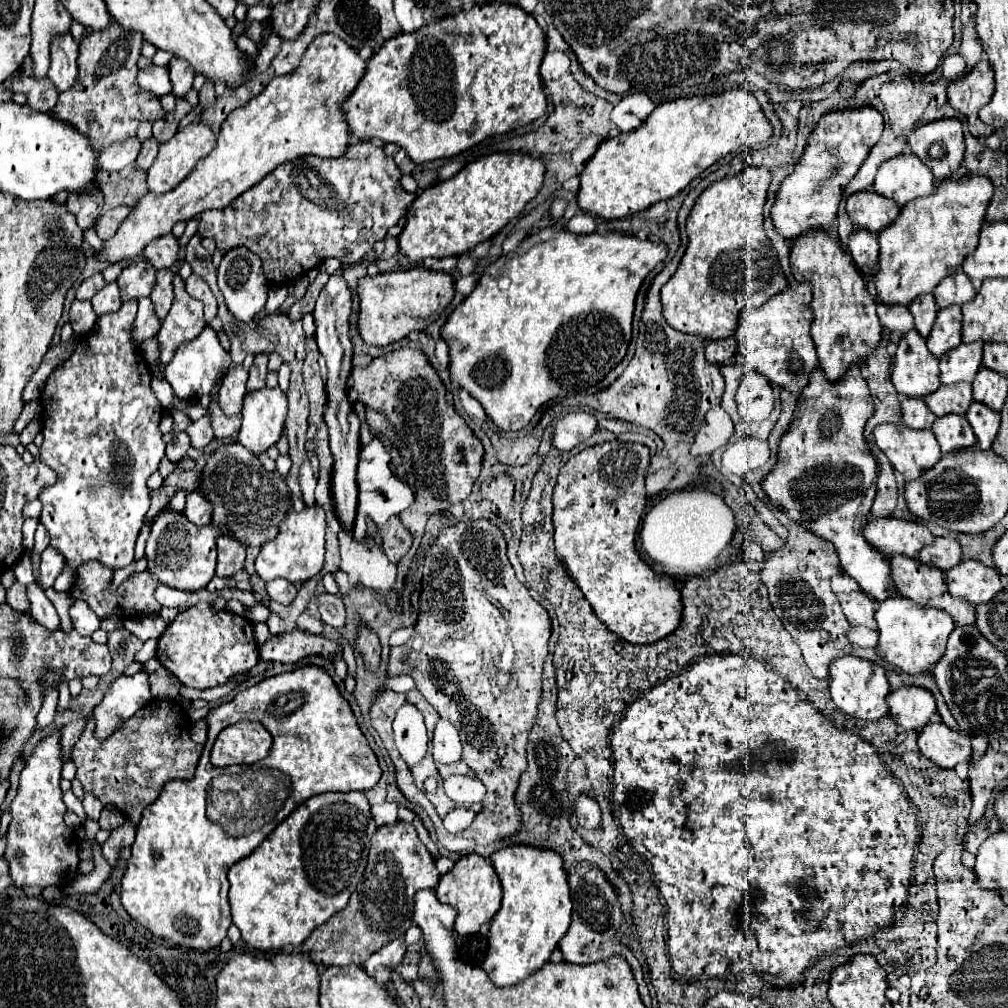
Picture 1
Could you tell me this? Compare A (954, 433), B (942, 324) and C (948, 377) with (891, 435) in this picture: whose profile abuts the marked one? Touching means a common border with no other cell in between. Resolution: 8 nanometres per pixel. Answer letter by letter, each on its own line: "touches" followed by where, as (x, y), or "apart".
A: touches (936, 440)
B: apart
C: apart

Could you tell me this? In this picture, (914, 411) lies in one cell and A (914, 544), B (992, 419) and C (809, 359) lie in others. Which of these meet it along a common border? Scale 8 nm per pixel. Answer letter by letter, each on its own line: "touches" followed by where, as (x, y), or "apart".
A: apart
B: apart
C: apart

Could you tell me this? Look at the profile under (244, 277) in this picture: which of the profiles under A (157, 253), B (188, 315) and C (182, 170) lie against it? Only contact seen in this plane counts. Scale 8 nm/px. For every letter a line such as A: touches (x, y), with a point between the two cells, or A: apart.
A: apart
B: apart
C: apart

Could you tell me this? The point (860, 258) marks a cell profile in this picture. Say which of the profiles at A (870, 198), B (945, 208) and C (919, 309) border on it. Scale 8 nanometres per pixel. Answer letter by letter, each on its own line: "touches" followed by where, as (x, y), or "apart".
A: touches (866, 230)
B: touches (877, 256)
C: apart

